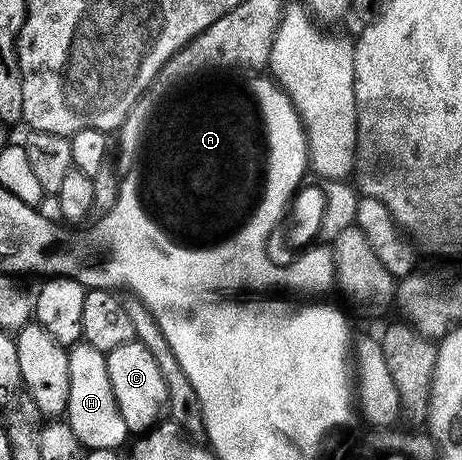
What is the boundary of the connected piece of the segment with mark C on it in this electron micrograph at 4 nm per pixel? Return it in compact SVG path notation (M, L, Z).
M134 341L119 345L106 354L107 377L111 377L111 389L115 392L115 401L127 429L131 433L144 433L153 430L166 418L168 408L168 389L163 376L146 345Z

